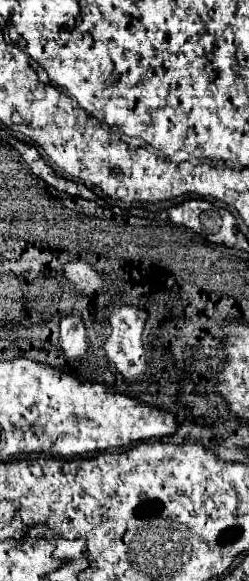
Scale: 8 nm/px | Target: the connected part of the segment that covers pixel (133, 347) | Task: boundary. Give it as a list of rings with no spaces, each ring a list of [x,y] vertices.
[[[120,306],[114,308],[112,336],[104,342],[104,352],[116,370],[126,380],[140,380],[148,372],[144,348],[142,348],[142,328],[148,312],[144,308]]]

